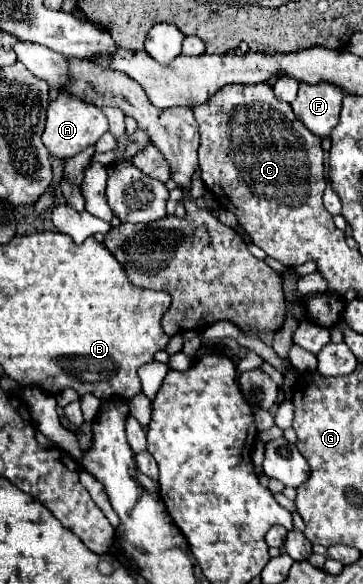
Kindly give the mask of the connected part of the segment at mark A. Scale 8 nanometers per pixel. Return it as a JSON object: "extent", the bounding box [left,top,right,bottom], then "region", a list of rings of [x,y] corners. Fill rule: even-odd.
{"extent":[43,93,107,159],"region":[[[59,93],[55,99],[49,101],[43,143],[51,151],[51,155],[55,155],[59,159],[75,157],[85,147],[95,145],[105,131],[107,131],[107,119],[105,119],[103,111],[97,109],[95,105],[83,103],[81,99],[77,99],[75,95],[69,95],[69,93]]]}

